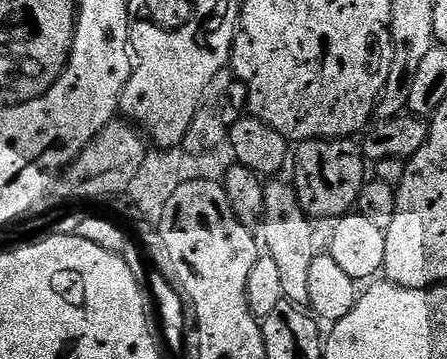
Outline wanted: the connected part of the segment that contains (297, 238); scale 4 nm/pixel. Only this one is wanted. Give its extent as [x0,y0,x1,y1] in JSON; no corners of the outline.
[263,176,319,308]

